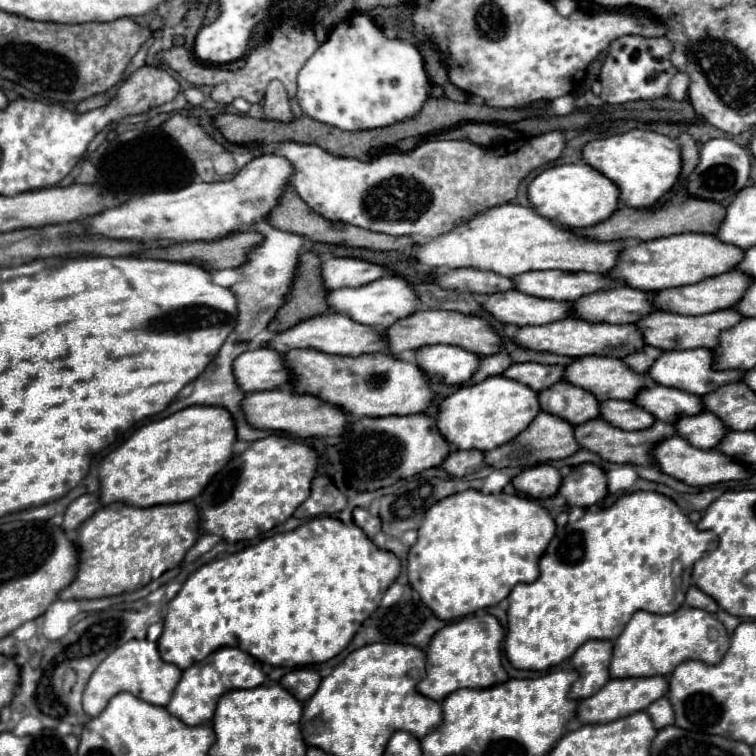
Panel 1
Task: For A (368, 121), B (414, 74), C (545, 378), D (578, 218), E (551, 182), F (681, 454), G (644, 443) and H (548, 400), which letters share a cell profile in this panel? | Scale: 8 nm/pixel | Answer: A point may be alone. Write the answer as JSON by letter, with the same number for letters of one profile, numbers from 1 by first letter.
{"A":1,"B":1,"C":2,"D":3,"E":3,"F":4,"G":5,"H":6}

